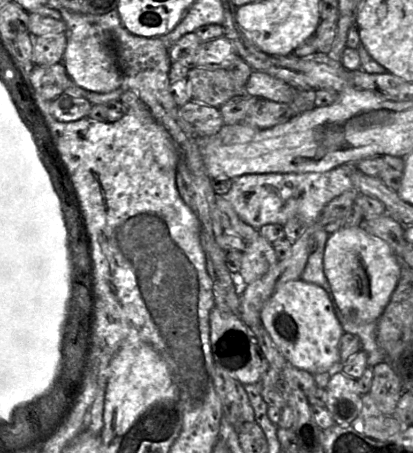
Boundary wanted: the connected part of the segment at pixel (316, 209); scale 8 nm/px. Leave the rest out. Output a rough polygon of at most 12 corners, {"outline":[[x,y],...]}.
{"outline":[[356,163],[245,174],[223,197],[255,229],[316,222]]}

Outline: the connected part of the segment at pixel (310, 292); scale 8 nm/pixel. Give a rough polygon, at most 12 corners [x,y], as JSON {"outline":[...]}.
{"outline":[[301,279],[260,317],[291,365],[340,367],[345,332],[332,297]]}

